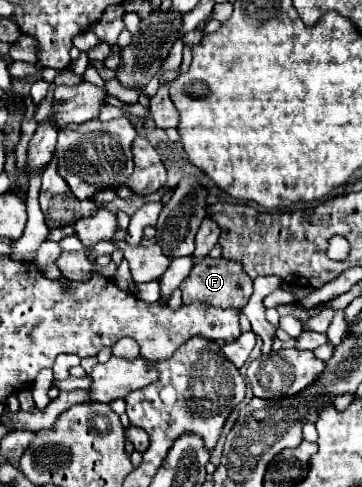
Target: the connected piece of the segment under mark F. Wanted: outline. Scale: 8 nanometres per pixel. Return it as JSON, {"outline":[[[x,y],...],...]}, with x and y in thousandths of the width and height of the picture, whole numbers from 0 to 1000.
{"outline":[[[569,526],[552,542],[541,542],[525,559],[525,567],[497,583],[503,595],[503,620],[564,620],[602,632],[646,632],[669,637],[696,604],[696,575],[669,559],[669,546],[657,538],[635,538],[624,530],[580,530]]]}

